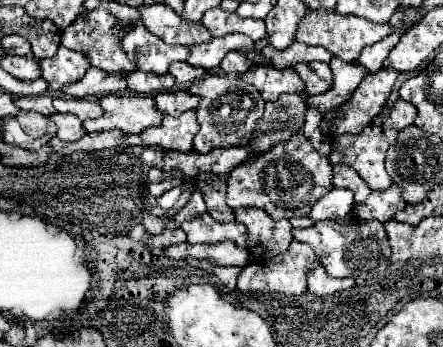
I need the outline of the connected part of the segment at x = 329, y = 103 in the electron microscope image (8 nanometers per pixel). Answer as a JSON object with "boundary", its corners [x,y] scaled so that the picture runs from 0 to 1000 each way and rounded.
{"boundary":[[[752,161],[743,190],[752,202],[752,254],[725,277],[693,282],[693,305],[716,305],[729,329],[738,317],[783,294],[783,282],[797,271],[797,259],[810,248],[810,236],[824,225],[819,202],[810,202],[810,190],[801,190],[801,179],[779,179],[761,161]]]}

